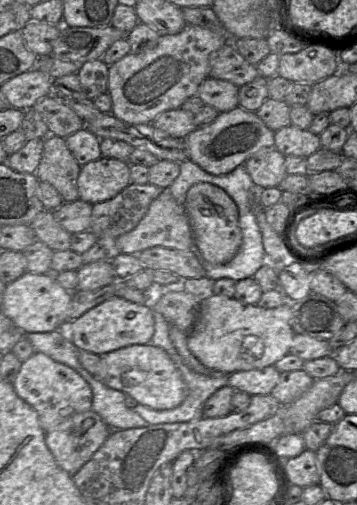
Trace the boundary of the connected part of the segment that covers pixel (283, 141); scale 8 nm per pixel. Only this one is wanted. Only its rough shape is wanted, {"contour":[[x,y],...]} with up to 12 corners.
{"contour":[[294,125],[274,132],[285,156],[309,157],[319,135]]}

